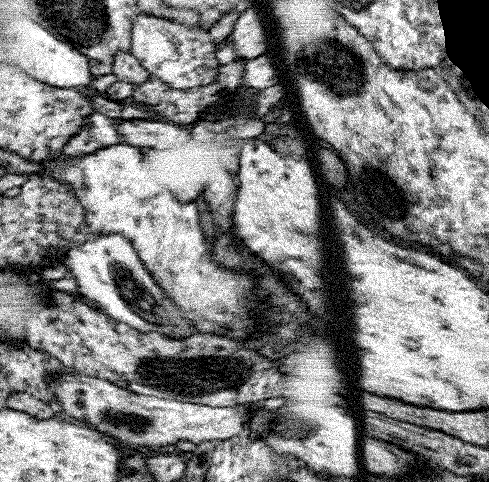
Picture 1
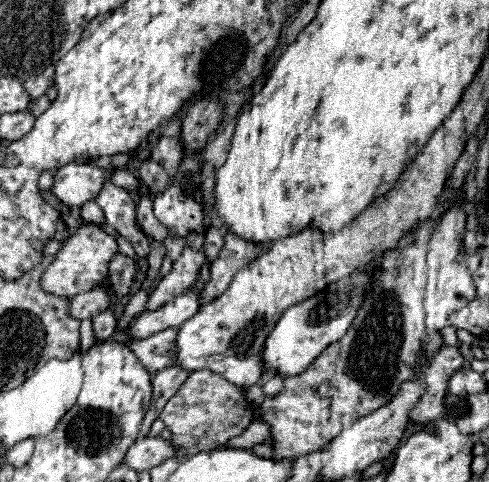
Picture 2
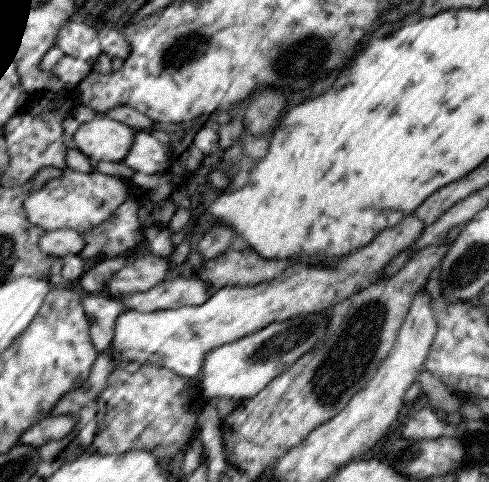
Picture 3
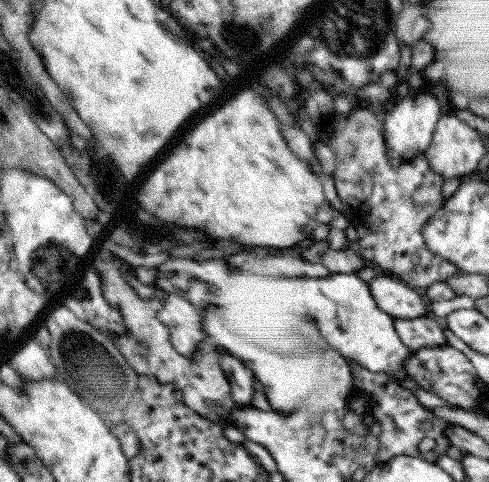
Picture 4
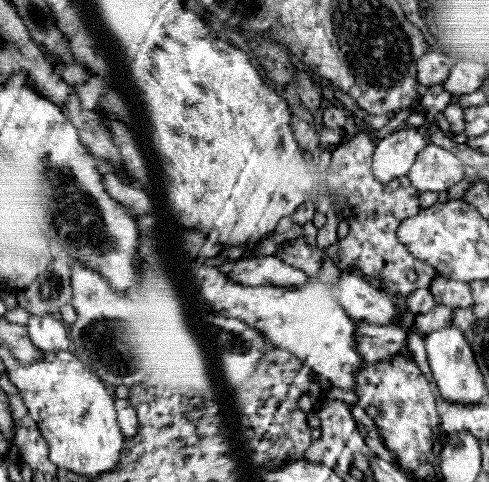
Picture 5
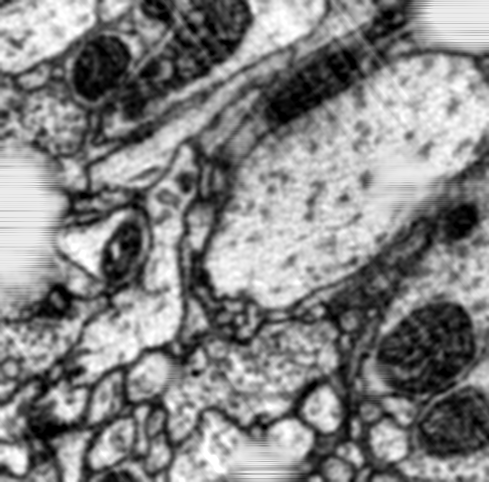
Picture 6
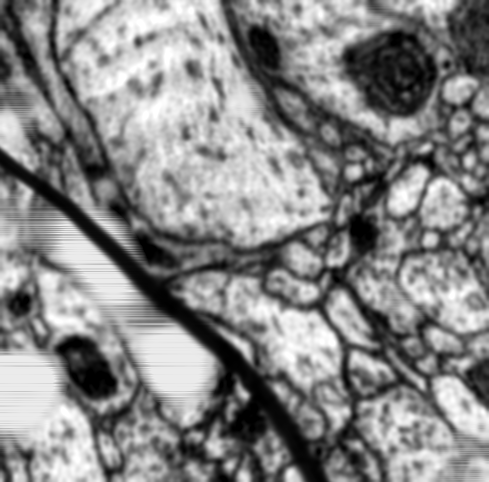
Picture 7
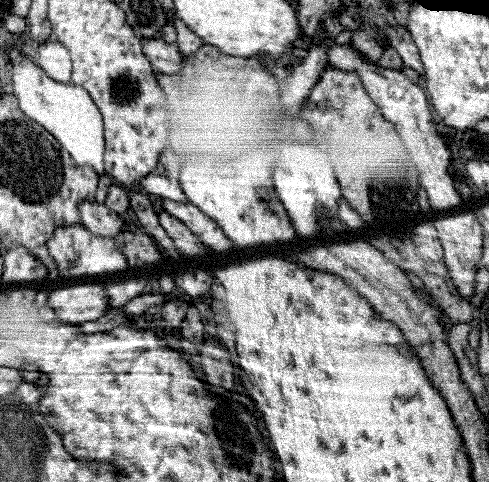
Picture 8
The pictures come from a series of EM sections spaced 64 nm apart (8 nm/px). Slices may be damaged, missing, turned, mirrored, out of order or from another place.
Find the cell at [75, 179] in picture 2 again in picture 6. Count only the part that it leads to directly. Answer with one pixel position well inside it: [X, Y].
[287, 441]

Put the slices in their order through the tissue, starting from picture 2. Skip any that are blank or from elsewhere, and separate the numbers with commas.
2, 8, 3, 1, 7, 5, 4, 6

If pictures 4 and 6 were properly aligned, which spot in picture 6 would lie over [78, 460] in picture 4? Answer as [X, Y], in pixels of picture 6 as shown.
[26, 27]

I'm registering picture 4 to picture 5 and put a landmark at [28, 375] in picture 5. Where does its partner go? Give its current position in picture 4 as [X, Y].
[36, 423]

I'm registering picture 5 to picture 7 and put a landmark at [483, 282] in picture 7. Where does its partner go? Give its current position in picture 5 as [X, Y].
[481, 229]

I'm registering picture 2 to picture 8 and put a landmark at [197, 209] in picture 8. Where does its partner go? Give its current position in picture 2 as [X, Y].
[177, 324]

